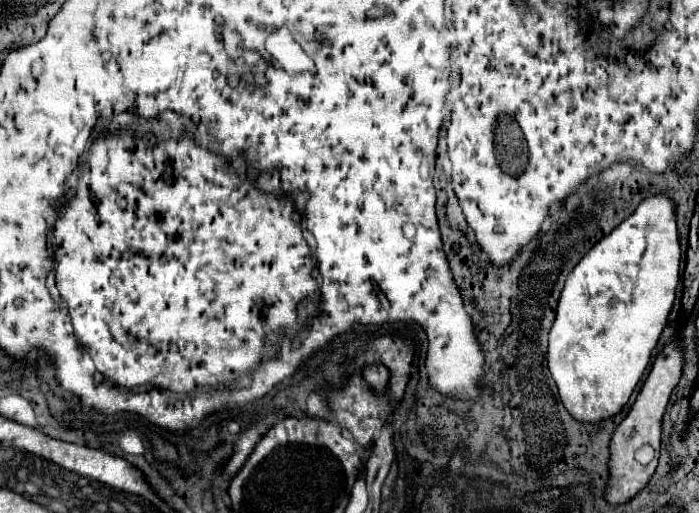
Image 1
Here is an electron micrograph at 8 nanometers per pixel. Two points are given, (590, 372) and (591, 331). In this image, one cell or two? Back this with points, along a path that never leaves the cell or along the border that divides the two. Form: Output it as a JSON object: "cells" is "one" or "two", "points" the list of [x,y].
{"cells":"one","points":[[591,371],[589,344]]}

